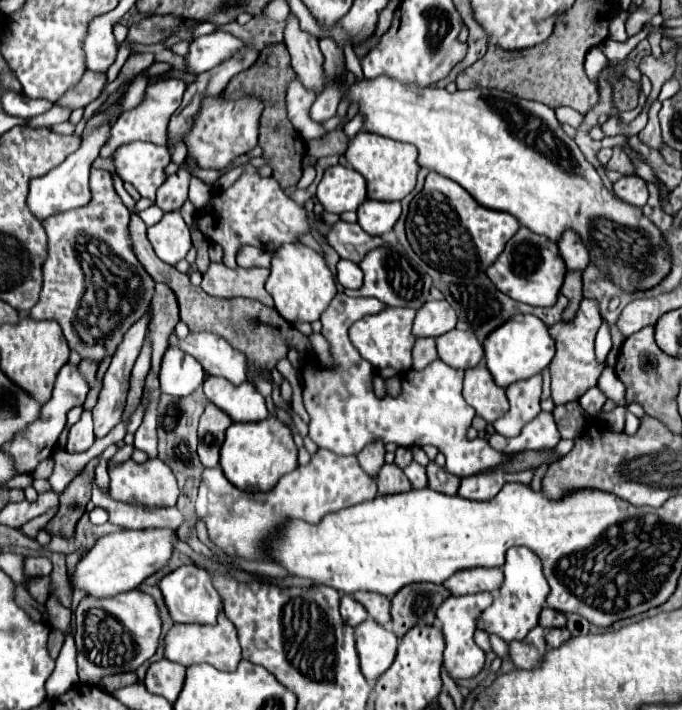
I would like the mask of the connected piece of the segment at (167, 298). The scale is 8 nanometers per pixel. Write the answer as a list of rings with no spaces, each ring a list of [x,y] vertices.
[[[156,283],[156,295],[152,301],[152,321],[148,333],[152,335],[152,371],[160,371],[160,361],[168,349],[168,337],[174,331],[178,315],[178,301],[166,283]]]

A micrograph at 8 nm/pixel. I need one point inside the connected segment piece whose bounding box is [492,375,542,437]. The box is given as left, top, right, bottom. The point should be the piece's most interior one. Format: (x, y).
(524, 396)

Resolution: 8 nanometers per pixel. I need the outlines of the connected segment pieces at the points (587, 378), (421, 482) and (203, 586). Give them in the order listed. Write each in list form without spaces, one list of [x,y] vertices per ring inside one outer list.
[[[583,298],[574,319],[569,322],[558,322],[558,325],[550,327],[550,333],[556,341],[556,355],[550,363],[552,401],[556,405],[578,401],[588,389],[596,387],[596,381],[604,369],[604,363],[596,361],[596,353],[594,353],[594,339],[596,339],[600,325],[602,325],[602,316],[598,302]]]
[[[412,461],[408,467],[404,467],[404,473],[406,473],[406,477],[410,479],[412,487],[416,487],[416,489],[422,489],[422,487],[426,487],[428,479],[426,479],[426,471],[424,471],[424,467],[422,467],[420,463]]]
[[[182,565],[176,571],[168,573],[160,581],[160,589],[164,595],[164,601],[168,605],[168,611],[174,619],[174,623],[200,623],[200,625],[216,625],[218,615],[224,609],[224,601],[220,593],[214,589],[212,575],[206,569],[200,569],[196,565]]]

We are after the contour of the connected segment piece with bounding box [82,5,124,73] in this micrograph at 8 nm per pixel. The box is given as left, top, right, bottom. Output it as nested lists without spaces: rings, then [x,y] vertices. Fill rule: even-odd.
[[[118,5],[110,13],[94,17],[88,23],[88,33],[82,45],[86,69],[100,73],[100,71],[106,71],[114,63],[116,53],[118,53],[118,43],[112,35],[112,27],[122,15],[124,15],[124,9],[122,5]]]

